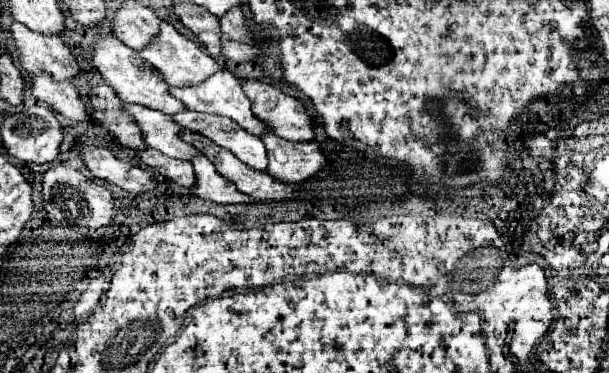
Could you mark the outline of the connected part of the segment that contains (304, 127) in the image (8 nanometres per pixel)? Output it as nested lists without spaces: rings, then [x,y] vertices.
[[[245,80],[245,94],[253,102],[253,114],[275,136],[295,142],[313,140],[311,116],[297,98],[283,94],[261,80]]]

